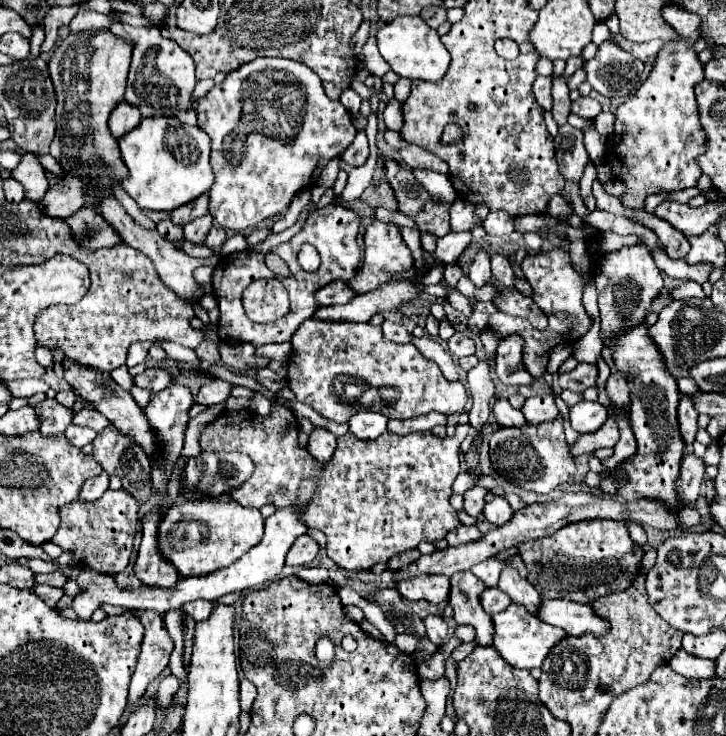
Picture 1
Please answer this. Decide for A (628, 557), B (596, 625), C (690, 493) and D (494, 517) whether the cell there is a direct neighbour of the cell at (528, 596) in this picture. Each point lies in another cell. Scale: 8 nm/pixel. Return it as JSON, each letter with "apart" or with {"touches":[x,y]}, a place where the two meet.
{"A":{"touches":[533,587]},"B":{"touches":[536,605]},"C":"apart","D":"apart"}

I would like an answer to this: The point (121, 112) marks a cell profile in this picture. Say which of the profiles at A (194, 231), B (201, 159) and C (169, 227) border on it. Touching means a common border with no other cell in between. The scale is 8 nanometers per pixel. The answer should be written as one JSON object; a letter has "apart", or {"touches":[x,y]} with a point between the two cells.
{"A":"apart","B":{"touches":[130,129]},"C":"apart"}

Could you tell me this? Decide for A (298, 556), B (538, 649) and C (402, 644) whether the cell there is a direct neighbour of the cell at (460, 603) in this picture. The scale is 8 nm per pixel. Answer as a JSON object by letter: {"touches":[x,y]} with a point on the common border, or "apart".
{"A":"apart","B":{"touches":[492,630]},"C":"apart"}

